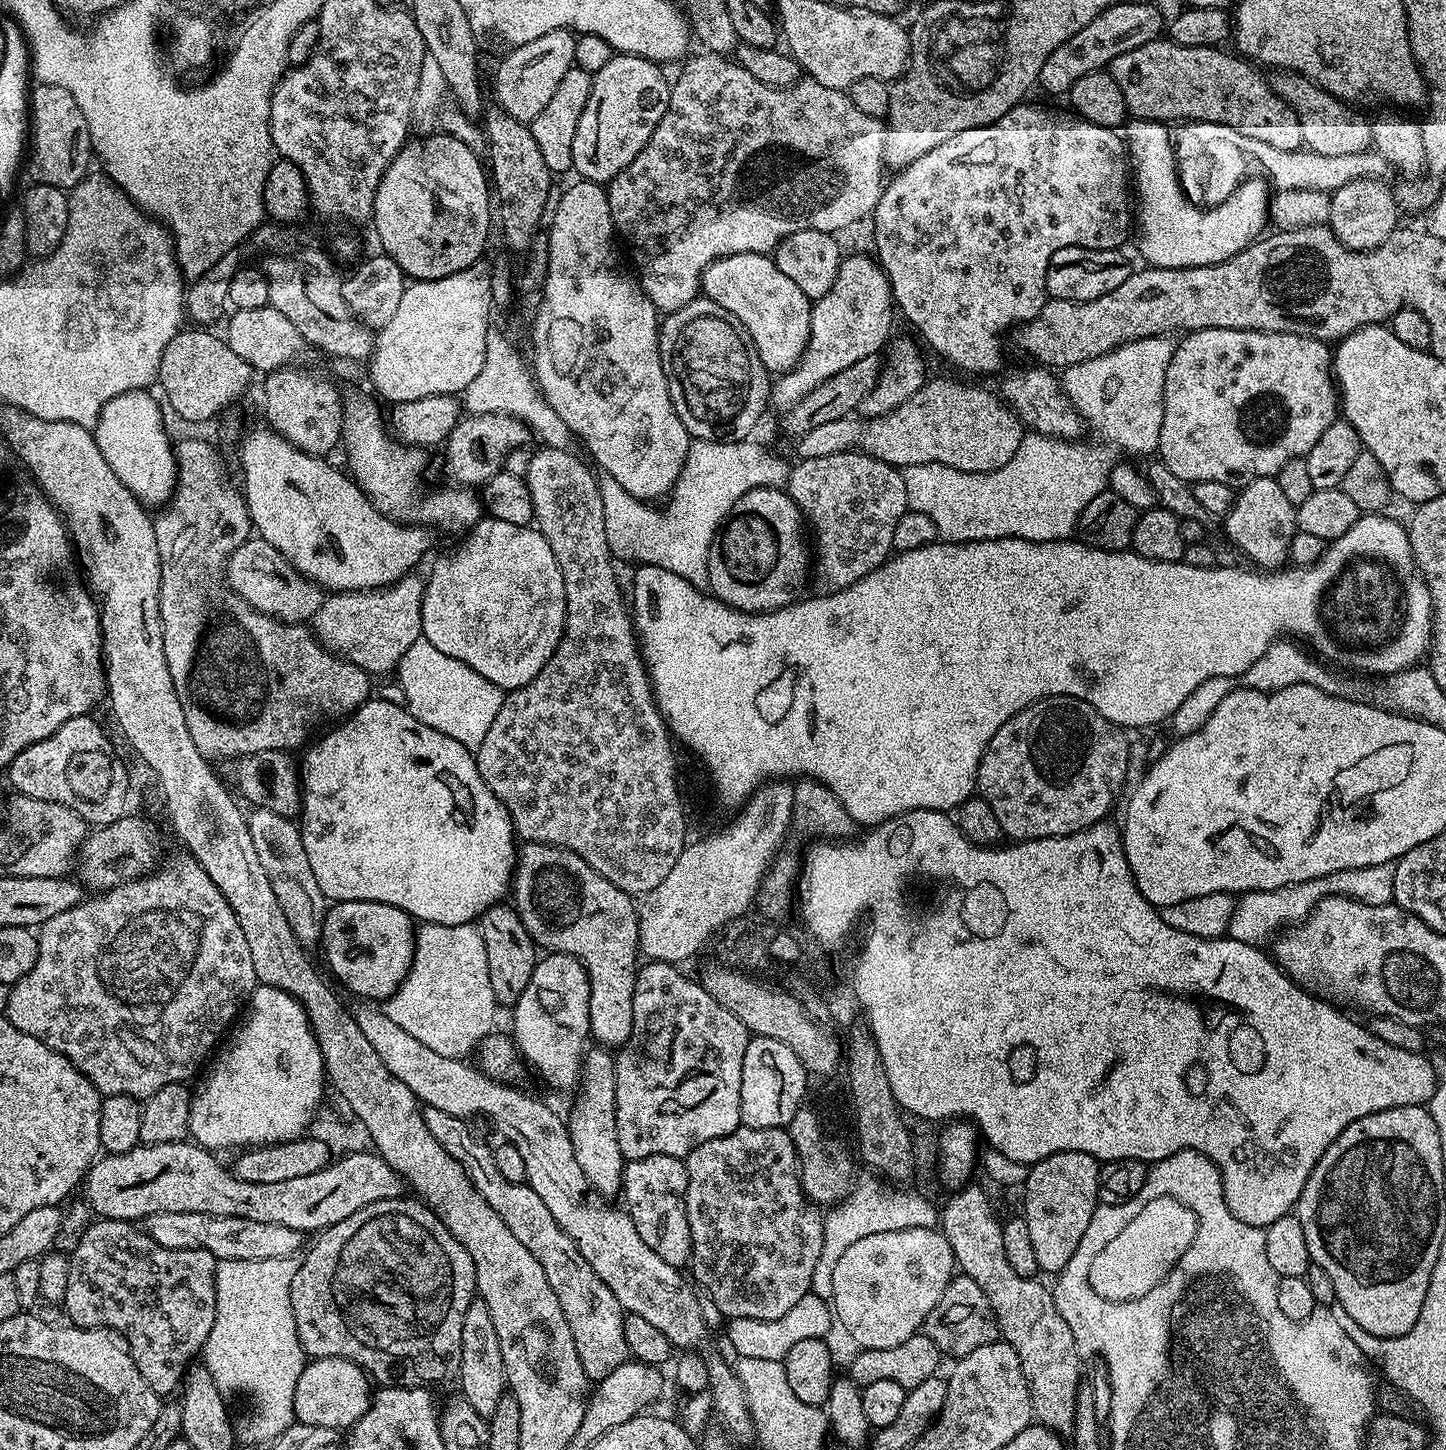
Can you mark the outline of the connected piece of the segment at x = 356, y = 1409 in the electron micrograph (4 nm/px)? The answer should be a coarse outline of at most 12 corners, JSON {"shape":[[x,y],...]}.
{"shape":[[352,1360],[305,1363],[296,1420],[351,1429],[374,1388]]}

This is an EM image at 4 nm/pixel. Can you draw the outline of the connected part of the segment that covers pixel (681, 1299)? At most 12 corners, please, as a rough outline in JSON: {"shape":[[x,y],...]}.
{"shape":[[355,1009],[421,1105],[493,1116],[582,1258],[673,1349],[710,1335],[697,1289],[578,1166],[565,1117]]}

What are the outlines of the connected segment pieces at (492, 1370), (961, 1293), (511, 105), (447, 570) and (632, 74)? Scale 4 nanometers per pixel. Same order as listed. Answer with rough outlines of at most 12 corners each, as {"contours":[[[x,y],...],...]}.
{"contours":[[[486,1302],[462,1318],[459,1395],[491,1421],[506,1395]],[[953,1275],[922,1332],[945,1357],[998,1340],[974,1278]],[[550,30],[503,57],[495,103],[510,118],[542,114],[576,36]],[[481,518],[437,558],[423,639],[505,690],[564,637],[558,558]],[[614,54],[574,133],[577,177],[604,186],[650,142],[672,86]]]}

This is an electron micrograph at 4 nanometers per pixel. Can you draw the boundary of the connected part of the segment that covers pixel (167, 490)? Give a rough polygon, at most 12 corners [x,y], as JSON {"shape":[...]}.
{"shape":[[110,398],[94,435],[102,458],[145,506],[176,490],[161,401]]}

